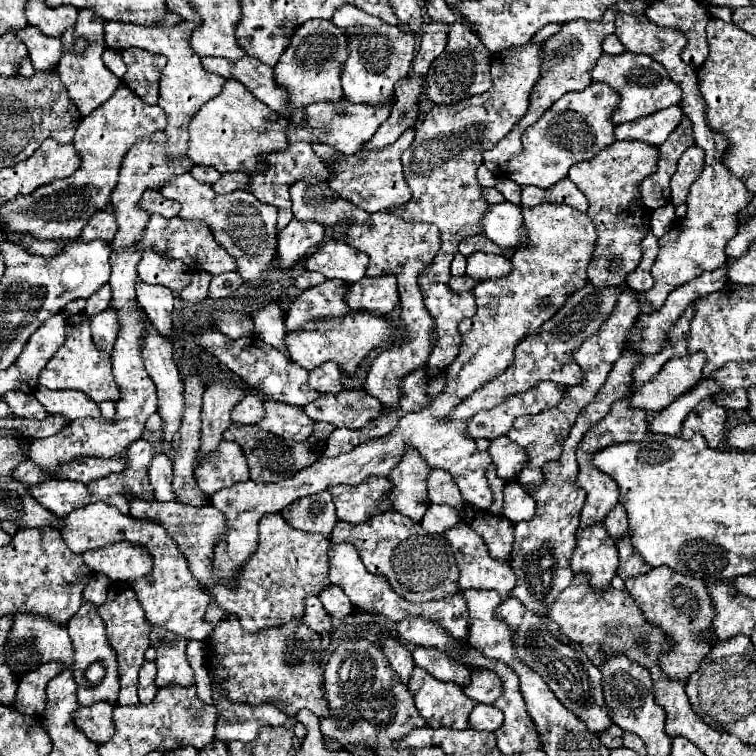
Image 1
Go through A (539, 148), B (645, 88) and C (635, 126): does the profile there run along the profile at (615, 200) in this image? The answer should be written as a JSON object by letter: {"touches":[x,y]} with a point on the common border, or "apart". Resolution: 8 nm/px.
{"A":{"touches":[591,158]},"B":"apart","C":{"touches":[638,140]}}

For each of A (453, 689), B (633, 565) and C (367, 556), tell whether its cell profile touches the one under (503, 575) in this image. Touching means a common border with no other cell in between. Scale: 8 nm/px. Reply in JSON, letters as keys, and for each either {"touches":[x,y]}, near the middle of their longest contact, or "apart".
{"A":"apart","B":"apart","C":{"touches":[455,560]}}

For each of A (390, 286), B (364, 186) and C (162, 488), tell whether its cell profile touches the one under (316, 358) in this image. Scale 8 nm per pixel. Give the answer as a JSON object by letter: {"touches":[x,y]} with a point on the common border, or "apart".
{"A":{"touches":[375,312]},"B":"apart","C":"apart"}

